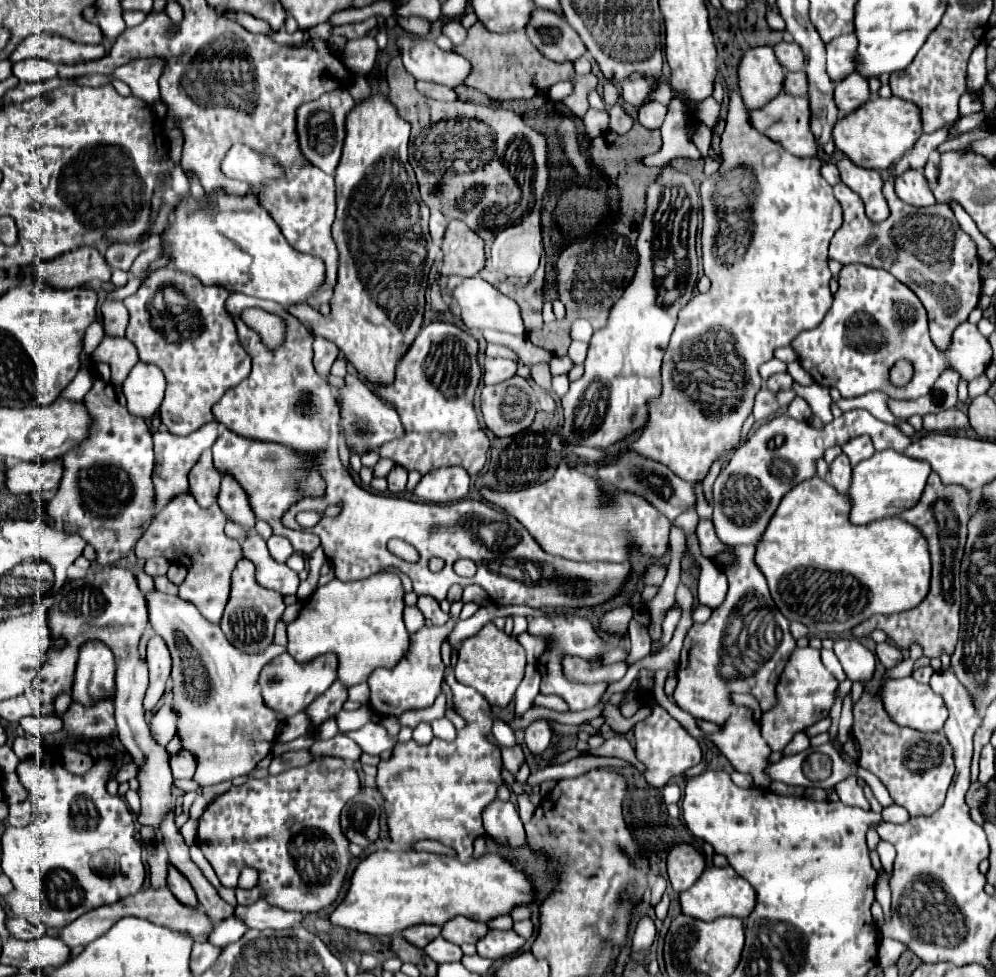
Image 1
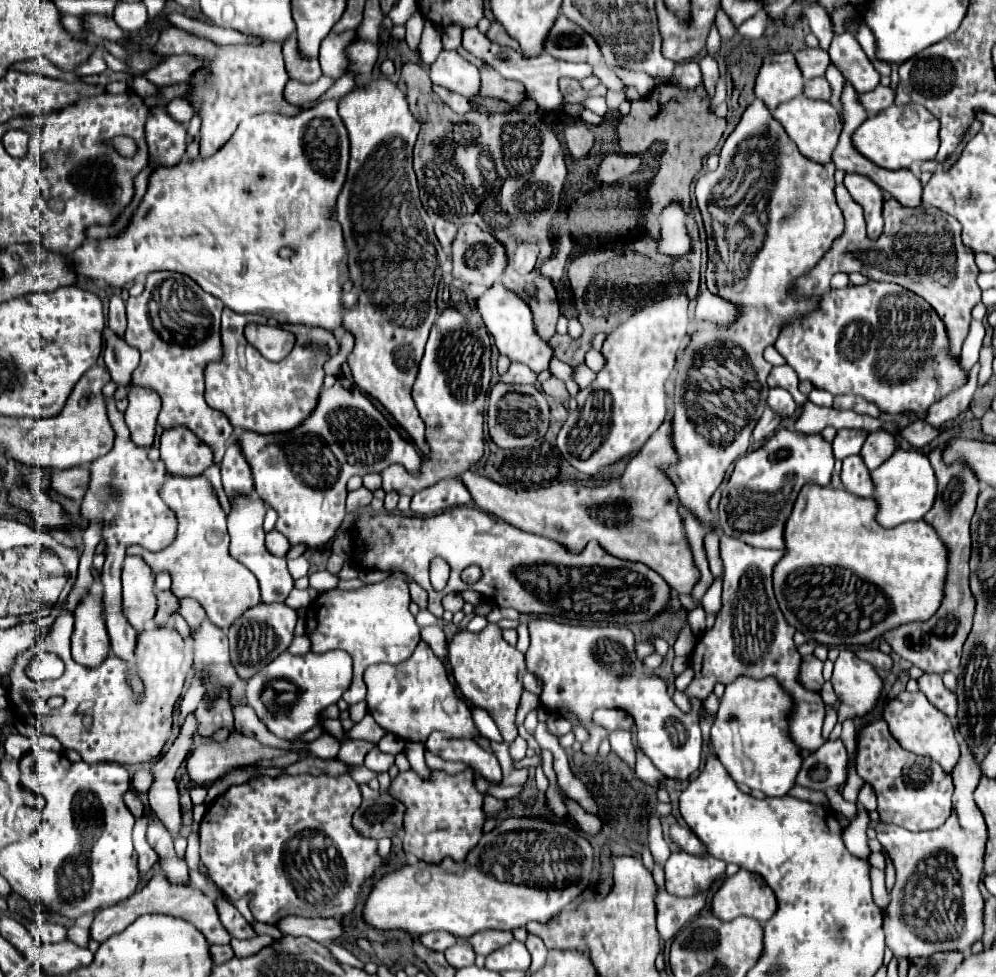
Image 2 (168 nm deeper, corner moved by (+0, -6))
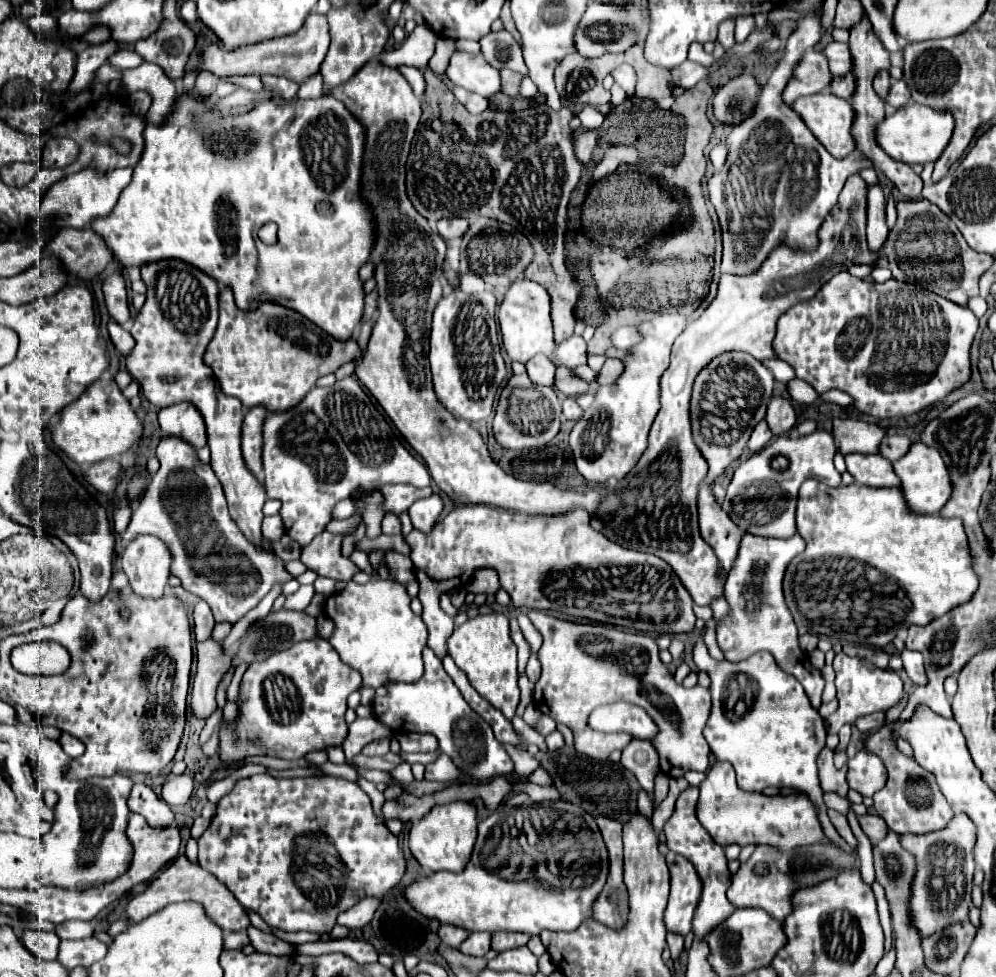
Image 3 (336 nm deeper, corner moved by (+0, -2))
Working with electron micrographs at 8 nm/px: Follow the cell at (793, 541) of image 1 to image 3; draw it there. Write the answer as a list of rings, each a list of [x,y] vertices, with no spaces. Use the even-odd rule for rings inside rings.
[[[809,479],[799,489],[797,531],[807,539],[807,551],[789,563],[783,591],[795,623],[805,625],[815,635],[885,647],[895,639],[899,629],[931,623],[967,603],[979,587],[979,575],[973,569],[973,555],[963,521],[911,513],[899,487],[875,489],[863,485],[851,493],[839,487],[827,493],[825,499],[821,483]]]

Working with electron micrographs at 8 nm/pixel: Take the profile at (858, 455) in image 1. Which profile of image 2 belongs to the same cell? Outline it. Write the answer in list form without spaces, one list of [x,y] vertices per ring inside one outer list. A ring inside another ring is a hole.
[[[885,431],[869,433],[859,455],[863,457],[863,463],[869,471],[879,467],[883,461],[887,461],[895,453],[895,437]]]

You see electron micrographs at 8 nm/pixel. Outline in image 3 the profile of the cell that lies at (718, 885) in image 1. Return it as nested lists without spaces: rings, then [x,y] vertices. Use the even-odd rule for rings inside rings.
[[[833,841],[813,843],[807,847],[797,847],[791,851],[777,851],[769,845],[759,845],[749,861],[741,863],[739,871],[733,875],[731,887],[727,891],[729,901],[735,907],[761,907],[771,917],[783,921],[789,913],[793,913],[793,893],[803,887],[815,887],[831,877],[837,871],[853,869],[857,855],[847,853],[837,847]],[[829,843],[829,845],[827,845]]]

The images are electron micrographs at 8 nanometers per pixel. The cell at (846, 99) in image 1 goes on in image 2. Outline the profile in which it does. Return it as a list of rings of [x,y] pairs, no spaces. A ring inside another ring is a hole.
[[[877,85],[873,91],[867,91],[867,93],[859,93],[859,103],[863,105],[863,109],[869,113],[869,115],[875,115],[883,109],[887,109],[889,105],[893,105],[893,99],[895,99],[895,93],[889,89],[889,87],[883,87],[883,85]]]

